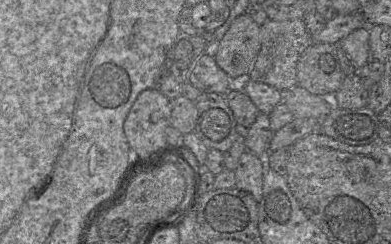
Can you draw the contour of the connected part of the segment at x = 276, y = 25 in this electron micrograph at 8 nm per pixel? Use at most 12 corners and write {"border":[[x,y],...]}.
{"border":[[303,20],[261,27],[248,79],[278,91],[297,86],[312,44]]}

